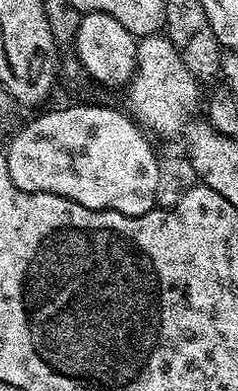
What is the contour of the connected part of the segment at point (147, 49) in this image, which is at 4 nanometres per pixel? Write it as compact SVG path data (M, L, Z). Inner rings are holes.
M153 32L148 35L147 38L139 39L137 48L136 48L136 71L132 74L132 79L128 82L128 85L126 87L126 93L128 93L128 106L127 109L131 111L131 113L135 116L135 119L141 123L141 125L145 128L151 131L153 135L161 134L164 138L172 138L175 136L183 135L184 131L188 128L188 123L193 121L194 115L192 114L195 112L196 109L201 109L202 106L202 94L200 98L200 89L202 89L201 83L197 80L194 75L190 72L190 68L186 68L186 64L182 64L182 56L178 56L178 52L174 48L174 44L170 44L170 40L167 36L165 36L163 33L160 32Z

